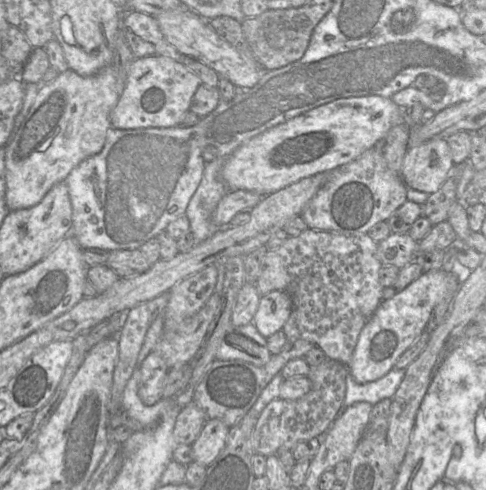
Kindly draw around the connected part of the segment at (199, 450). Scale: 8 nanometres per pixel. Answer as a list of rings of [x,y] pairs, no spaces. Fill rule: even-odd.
[[[219,419],[207,420],[191,445],[193,461],[203,466],[211,464],[225,448],[229,428]]]

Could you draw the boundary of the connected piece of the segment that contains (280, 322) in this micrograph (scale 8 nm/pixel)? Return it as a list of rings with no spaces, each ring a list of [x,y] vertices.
[[[274,290],[260,298],[253,324],[265,338],[282,330],[293,309],[291,297],[284,291]]]

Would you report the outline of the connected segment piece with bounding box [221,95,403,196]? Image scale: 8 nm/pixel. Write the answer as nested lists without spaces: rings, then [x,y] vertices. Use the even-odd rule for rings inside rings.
[[[379,95],[340,98],[254,136],[228,157],[221,176],[229,190],[248,190],[266,196],[303,178],[332,170],[354,160],[377,142],[383,141],[392,126],[399,122],[403,122],[403,109],[391,98]]]

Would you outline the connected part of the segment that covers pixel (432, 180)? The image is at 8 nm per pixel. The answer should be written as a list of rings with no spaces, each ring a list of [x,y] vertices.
[[[434,139],[407,150],[401,177],[406,186],[432,194],[441,187],[453,167],[446,139]]]

